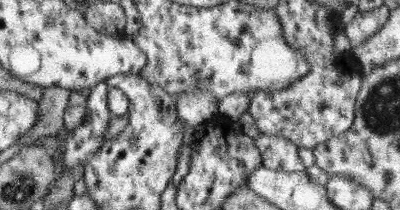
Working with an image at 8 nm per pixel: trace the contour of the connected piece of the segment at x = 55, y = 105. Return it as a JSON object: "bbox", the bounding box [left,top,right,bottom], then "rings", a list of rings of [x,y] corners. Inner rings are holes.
{"bbox":[16,87,71,145],"rings":[[[49,87],[44,90],[38,104],[38,122],[32,130],[28,130],[16,144],[28,145],[31,141],[48,136],[58,136],[64,130],[62,116],[68,106],[71,91],[59,87]]]}

